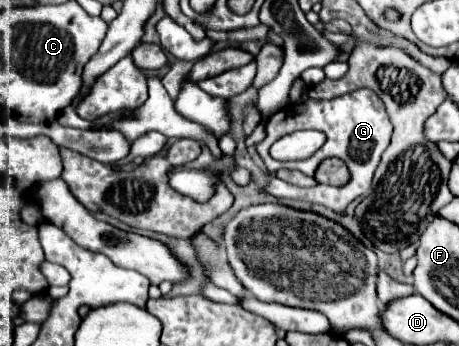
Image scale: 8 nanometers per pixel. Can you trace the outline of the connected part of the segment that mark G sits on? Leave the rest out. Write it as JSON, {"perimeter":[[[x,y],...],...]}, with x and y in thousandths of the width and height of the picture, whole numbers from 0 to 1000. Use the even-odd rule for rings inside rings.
{"perimeter":[[[773,260],[765,272],[752,272],[752,277],[739,277],[739,283],[725,283],[725,289],[708,289],[708,295],[682,295],[682,289],[660,289],[651,301],[638,301],[632,295],[632,306],[617,312],[595,329],[582,353],[582,393],[573,410],[560,416],[560,439],[564,451],[573,457],[577,480],[586,497],[599,497],[608,486],[643,486],[643,491],[656,491],[660,503],[669,509],[682,509],[695,468],[717,457],[717,451],[730,451],[730,457],[743,457],[760,497],[765,497],[765,514],[752,538],[682,538],[682,543],[643,543],[599,509],[586,509],[586,526],[582,538],[573,543],[573,555],[599,566],[599,572],[625,572],[625,578],[664,578],[673,590],[699,590],[717,607],[725,607],[730,618],[747,624],[756,595],[778,572],[786,566],[813,526],[813,503],[821,491],[821,474],[826,474],[826,457],[830,445],[839,439],[839,428],[847,422],[847,405],[852,405],[852,382],[856,382],[856,364],[847,353],[847,335],[839,324],[839,306],[834,295],[821,283],[821,272],[813,272],[808,260]],[[684,373],[704,376],[712,387],[712,410],[704,416],[704,428],[695,428],[678,457],[669,462],[647,465],[608,465],[590,457],[586,445],[586,428],[595,410],[608,405],[614,393],[630,387],[630,382],[643,382],[643,376]]]}

